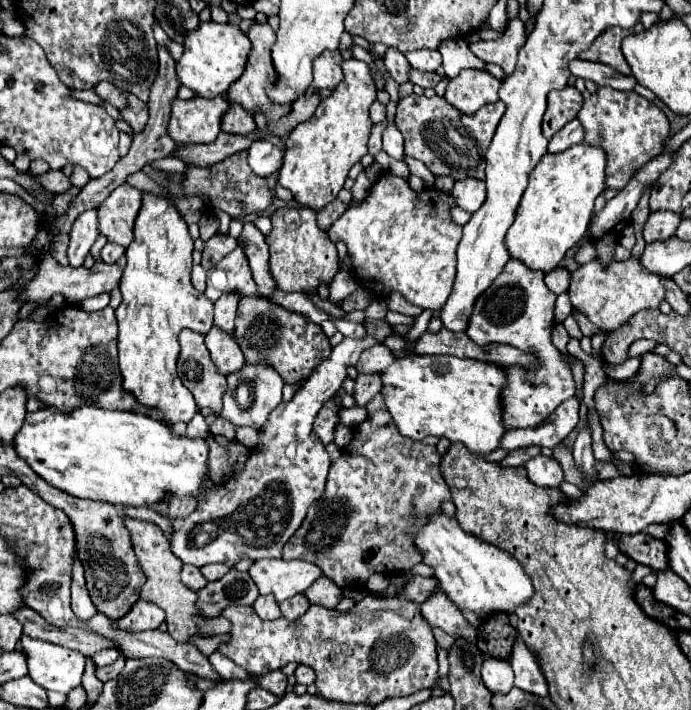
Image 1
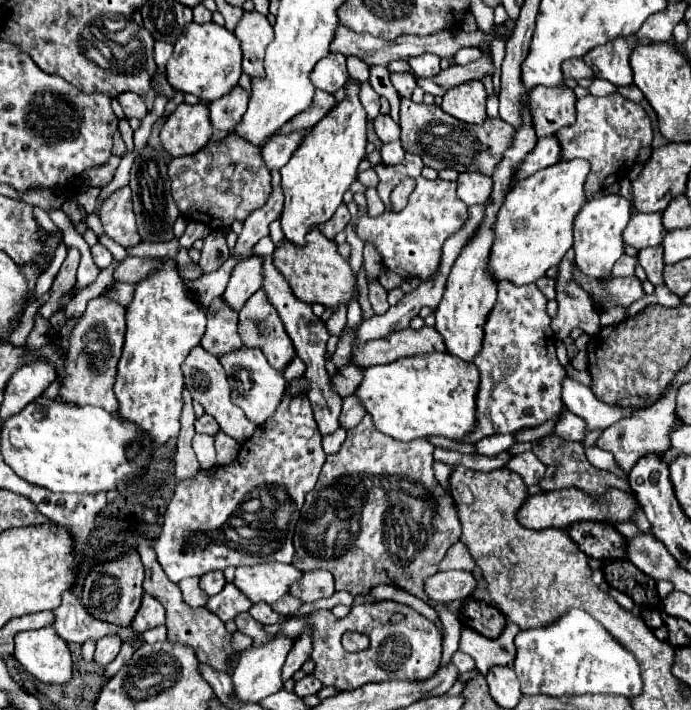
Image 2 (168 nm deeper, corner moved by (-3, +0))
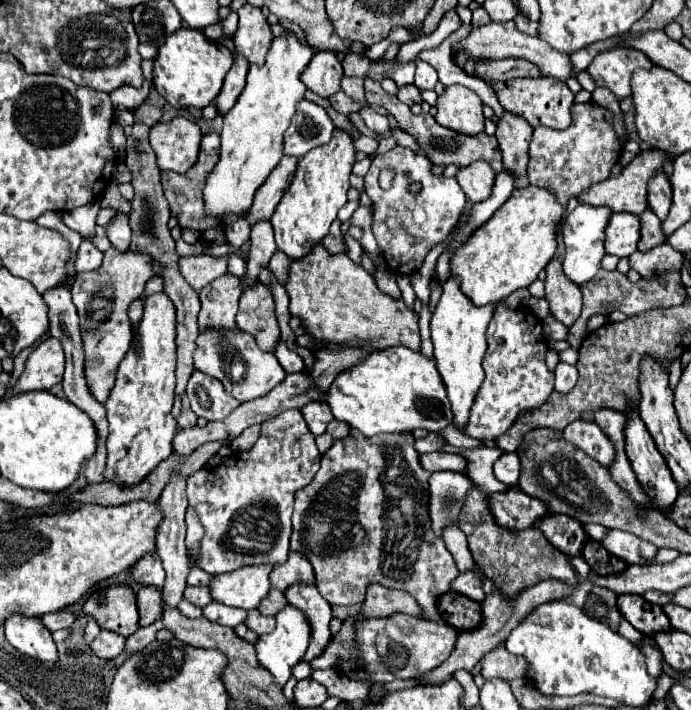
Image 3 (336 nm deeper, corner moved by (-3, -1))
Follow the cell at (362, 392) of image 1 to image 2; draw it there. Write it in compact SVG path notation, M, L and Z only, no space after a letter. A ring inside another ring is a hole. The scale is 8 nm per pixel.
M356 394L346 396L344 408L342 408L342 414L340 414L340 426L350 430L350 428L354 428L354 424L358 424L362 420L364 414L366 414L366 410L364 410L362 400Z

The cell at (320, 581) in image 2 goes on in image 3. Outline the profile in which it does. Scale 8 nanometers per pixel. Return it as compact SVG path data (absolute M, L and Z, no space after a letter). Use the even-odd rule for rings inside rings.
M290 551L288 559L284 563L278 563L272 567L270 573L270 585L274 589L284 591L286 585L292 585L294 581L310 581L314 583L314 571L310 561L296 551Z

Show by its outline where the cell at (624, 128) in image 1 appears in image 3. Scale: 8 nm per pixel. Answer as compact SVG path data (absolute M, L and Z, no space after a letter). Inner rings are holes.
M574 103L572 123L564 131L550 127L536 127L530 139L528 179L530 185L544 187L556 195L560 205L566 205L570 197L576 197L592 183L604 181L610 175L612 165L618 161L622 143L612 127L612 113L596 103Z

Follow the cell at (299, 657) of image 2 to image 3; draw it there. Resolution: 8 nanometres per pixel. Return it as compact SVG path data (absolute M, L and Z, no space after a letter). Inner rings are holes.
M298 581L294 585L290 585L284 591L288 603L292 603L294 607L302 609L312 625L312 637L310 637L310 645L306 651L304 661L312 661L314 657L318 657L322 653L322 649L326 649L328 641L330 641L330 629L328 623L332 619L332 611L330 611L330 603L326 603L326 599L318 593L318 589L310 583Z

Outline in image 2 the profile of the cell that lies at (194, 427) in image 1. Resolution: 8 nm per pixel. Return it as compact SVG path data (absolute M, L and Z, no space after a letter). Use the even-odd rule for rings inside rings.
M196 434L192 440L192 448L196 452L196 458L200 462L200 468L212 468L216 464L216 448L214 448L214 436L208 434Z

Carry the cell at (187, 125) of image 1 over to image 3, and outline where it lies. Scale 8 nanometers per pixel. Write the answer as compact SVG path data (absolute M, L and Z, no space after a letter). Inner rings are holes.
M176 117L168 123L152 125L148 139L162 171L186 173L198 159L202 131L186 117Z

